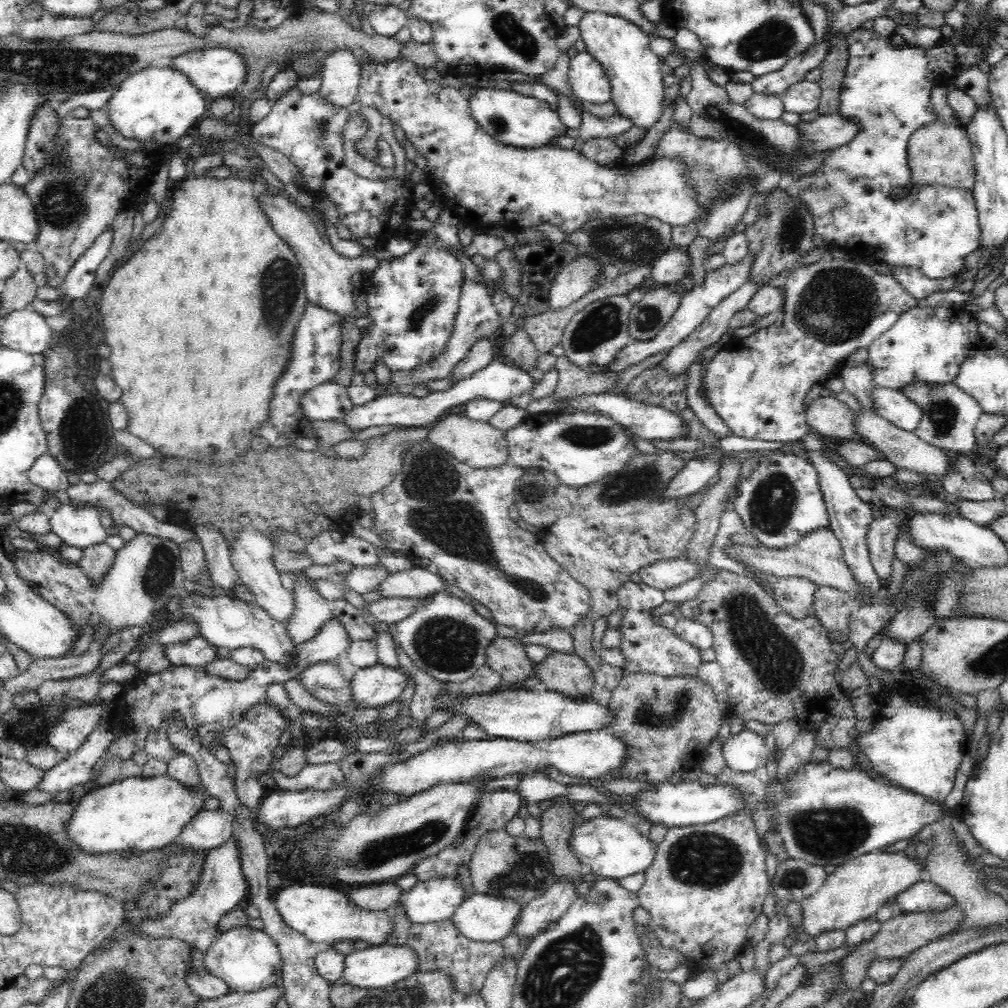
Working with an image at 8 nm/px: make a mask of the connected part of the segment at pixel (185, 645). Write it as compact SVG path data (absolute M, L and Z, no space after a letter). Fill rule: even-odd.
M198 635L192 640L171 644L164 652L170 664L176 667L202 667L217 660L217 648Z

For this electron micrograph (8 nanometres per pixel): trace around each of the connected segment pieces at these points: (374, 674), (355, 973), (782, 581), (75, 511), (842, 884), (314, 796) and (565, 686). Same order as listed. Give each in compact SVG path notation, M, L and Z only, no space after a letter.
M375 665L358 669L350 680L352 700L357 707L384 707L399 698L413 677L399 667Z
M378 945L368 949L360 949L347 954L342 960L342 976L340 982L363 989L379 989L396 984L413 974L418 966L418 957L414 949L404 946Z
M758 574L760 580L769 582L774 591L776 603L796 620L812 614L813 599L817 586L804 578L777 578Z
M70 503L60 506L56 511L48 511L47 515L51 532L60 538L62 545L84 551L104 543L109 536L94 507Z
M878 849L864 853L852 860L844 861L835 872L827 875L824 884L810 896L801 900L802 918L798 932L808 937L819 937L826 931L845 932L857 922L876 915L888 898L897 896L902 890L912 886L920 876L920 862L912 862L904 856L904 851L880 852Z
M335 788L330 792L277 790L263 798L254 820L268 830L303 827L310 818L322 818L324 814L338 810L345 799L346 788Z
M551 651L544 660L536 664L534 671L541 688L576 700L590 698L592 671L575 652Z

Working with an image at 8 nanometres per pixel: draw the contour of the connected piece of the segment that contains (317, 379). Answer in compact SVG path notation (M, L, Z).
M309 303L305 308L304 316L298 322L293 335L289 363L275 384L275 393L270 403L267 424L261 425L255 430L255 434L266 438L270 446L294 447L292 444L298 438L317 438L316 431L313 429L313 421L303 413L301 400L309 390L332 381L338 372L338 368L340 368L340 353L338 352L340 352L340 344L342 344L341 320L342 318L334 312L316 304Z

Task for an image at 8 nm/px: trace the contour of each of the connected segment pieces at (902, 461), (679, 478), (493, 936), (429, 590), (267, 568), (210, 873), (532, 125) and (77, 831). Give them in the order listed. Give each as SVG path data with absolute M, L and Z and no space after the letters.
M862 409L860 415L855 416L855 427L857 432L863 436L862 440L873 446L877 451L884 452L886 459L897 469L906 469L922 475L929 474L938 478L940 482L951 469L949 460L952 455L948 455L942 449L920 440L915 432L908 432L888 423L886 419L872 413L872 411Z
M690 459L685 461L684 466L671 478L667 484L666 500L671 501L677 497L687 497L696 490L704 488L712 483L719 472L718 459Z
M472 892L450 920L468 940L489 943L511 934L522 910L523 905L511 898Z
M412 567L390 576L382 582L377 589L379 599L412 598L420 600L441 592L442 580L422 567Z
M242 529L238 530L237 536L234 537L229 553L232 565L238 573L238 580L256 596L256 604L264 609L268 616L272 617L276 622L285 624L292 616L295 599L294 594L283 588L280 573L273 564L275 546L262 533L255 532L254 529Z
M231 836L218 848L207 850L200 880L196 882L196 888L188 896L176 900L170 906L170 910L166 910L164 914L156 914L156 918L142 918L138 922L133 922L129 916L124 916L122 924L131 924L131 927L126 928L128 935L132 933L132 935L146 935L153 938L176 937L178 940L187 941L189 945L204 953L218 936L216 929L218 920L229 910L243 905L244 896L247 895L246 890L248 890L247 881L238 859L238 843Z
M506 87L477 89L470 98L469 112L478 127L509 147L531 149L553 146L553 140L566 135L568 130L561 122L558 112L550 109L548 103L532 96L523 96Z
M167 775L159 777L125 777L115 783L98 786L73 802L67 835L84 852L92 855L130 851L140 854L171 846L178 841L186 822L200 812L204 794L188 790Z

